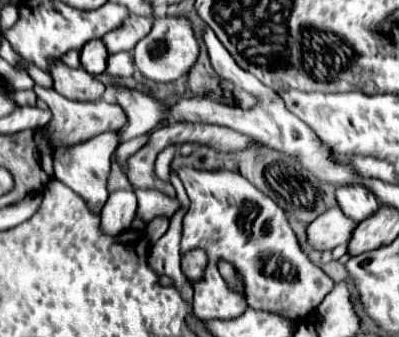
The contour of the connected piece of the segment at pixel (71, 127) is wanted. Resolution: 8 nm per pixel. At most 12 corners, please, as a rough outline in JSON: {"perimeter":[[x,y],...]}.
{"perimeter":[[33,90],[51,110],[53,148],[73,146],[127,124],[119,104],[73,102]]}

